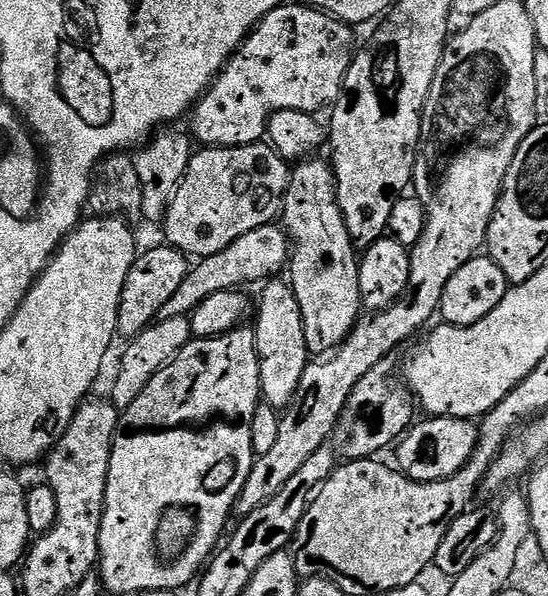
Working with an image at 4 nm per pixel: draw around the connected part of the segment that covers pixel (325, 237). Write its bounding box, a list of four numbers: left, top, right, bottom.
[279,160,363,356]

